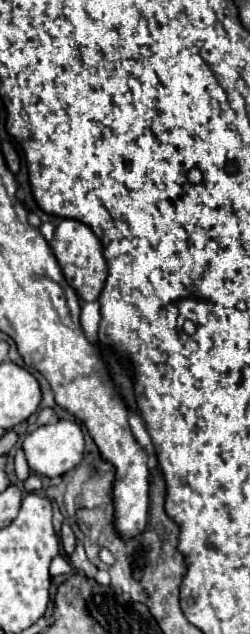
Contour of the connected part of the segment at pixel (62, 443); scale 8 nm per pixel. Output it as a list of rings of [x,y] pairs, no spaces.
[[[59,419],[55,423],[39,425],[35,431],[31,431],[23,441],[23,449],[25,449],[25,457],[27,457],[27,463],[33,473],[57,477],[57,475],[71,471],[73,467],[77,467],[81,463],[85,439],[83,439],[83,431],[81,431],[79,423]]]

